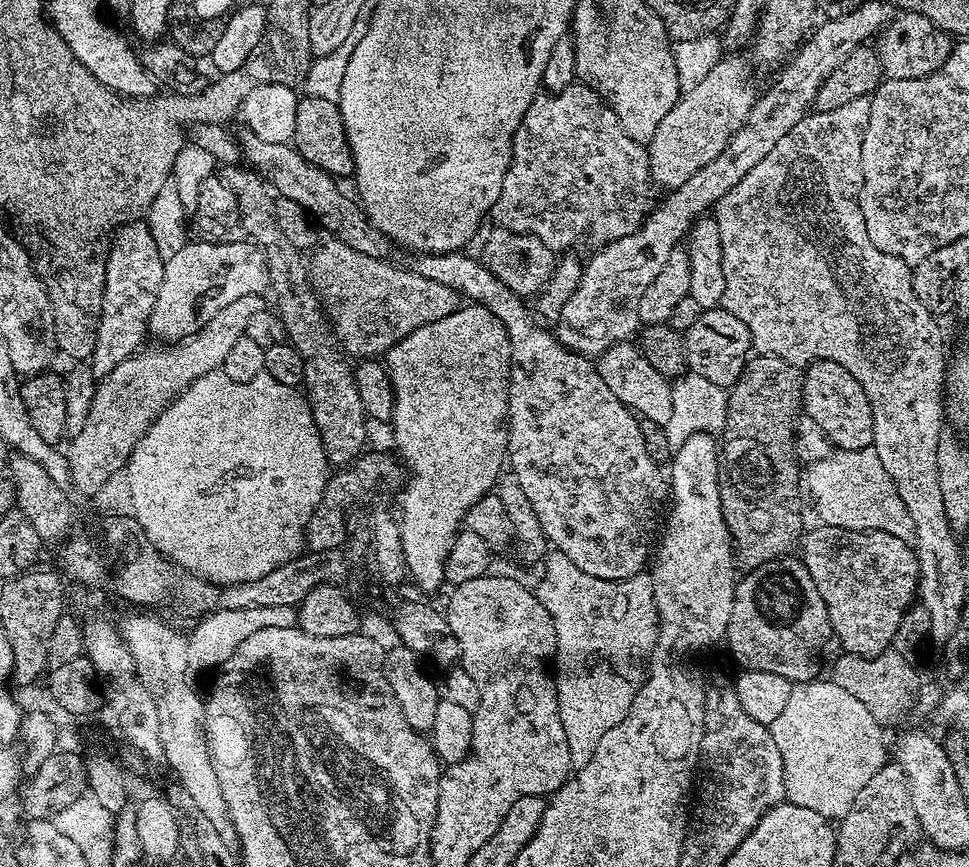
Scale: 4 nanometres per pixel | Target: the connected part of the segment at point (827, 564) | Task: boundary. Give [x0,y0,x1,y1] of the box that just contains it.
[802,527,920,655]

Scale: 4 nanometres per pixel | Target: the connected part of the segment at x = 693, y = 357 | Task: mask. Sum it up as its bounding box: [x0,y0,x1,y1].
[682,306,754,390]

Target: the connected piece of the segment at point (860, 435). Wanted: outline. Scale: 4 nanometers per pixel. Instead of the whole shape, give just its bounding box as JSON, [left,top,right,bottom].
[803,360,874,451]

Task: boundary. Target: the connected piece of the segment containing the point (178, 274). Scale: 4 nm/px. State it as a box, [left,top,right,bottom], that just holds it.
[148,242,269,342]

